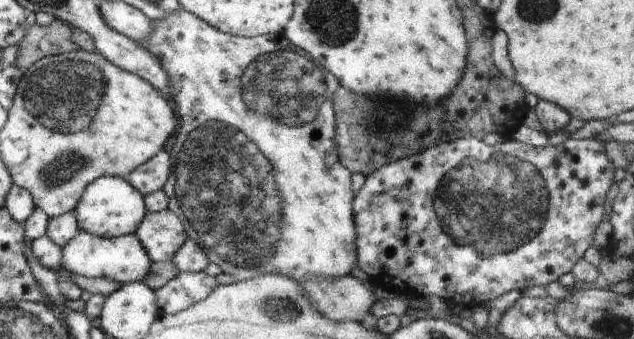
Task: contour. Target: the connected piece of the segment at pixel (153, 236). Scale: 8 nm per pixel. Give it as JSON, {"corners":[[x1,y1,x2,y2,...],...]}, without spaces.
{"corners":[[167,208,147,211,135,235,151,261,170,261,188,235,181,219]]}

